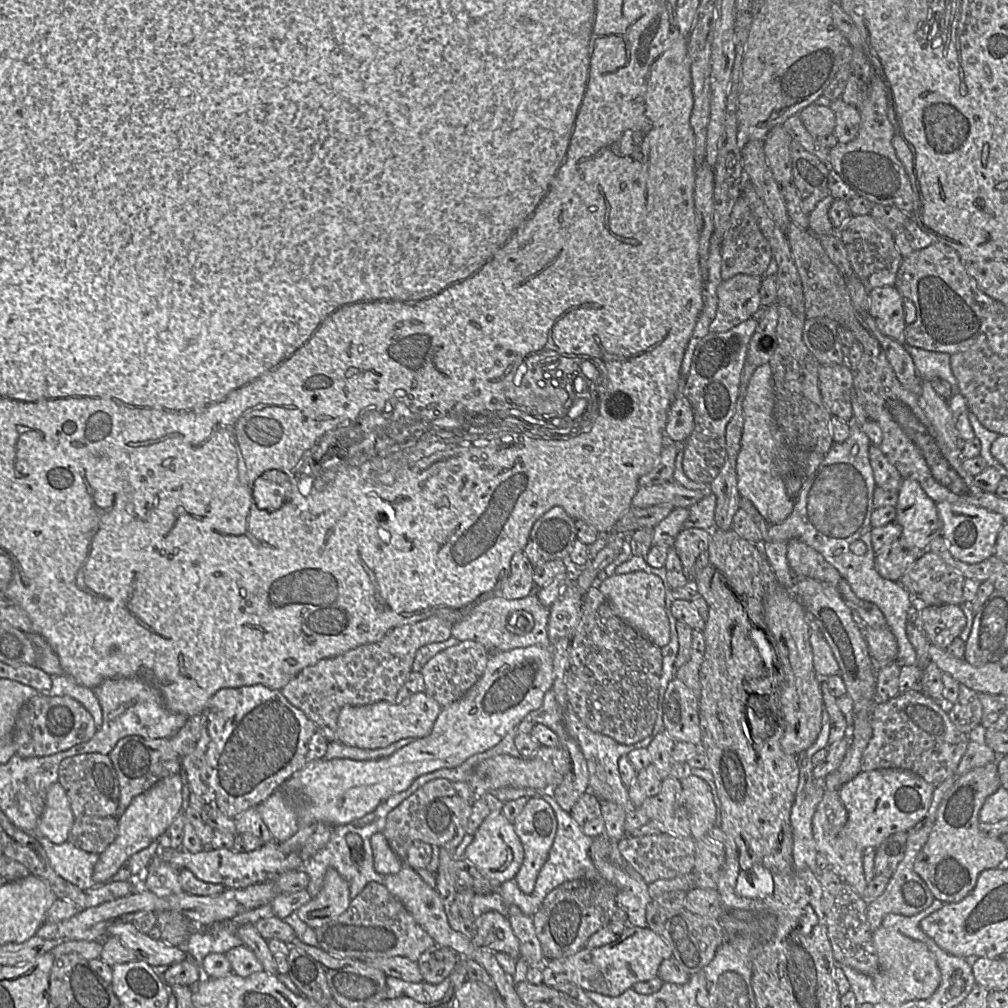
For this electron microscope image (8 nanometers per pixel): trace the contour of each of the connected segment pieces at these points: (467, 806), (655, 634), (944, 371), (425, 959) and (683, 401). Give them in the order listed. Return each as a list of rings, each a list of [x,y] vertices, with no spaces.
[[[436,778],[419,787],[387,815],[383,834],[404,862],[408,848],[415,841],[455,850],[467,834],[471,812],[472,804],[458,795],[455,782],[446,778]]]
[[[644,571],[613,574],[597,587],[606,597],[612,612],[656,646],[662,648],[671,640],[670,620],[666,607],[666,588],[662,579]]]
[[[904,344],[904,346],[924,381],[932,382],[937,378],[947,380],[953,387],[953,393],[959,393],[957,391],[957,380],[951,369],[949,354],[928,351],[907,344]]]
[[[434,945],[427,949],[417,961],[423,981],[440,984],[459,965],[460,957],[458,952],[449,947]]]
[[[677,396],[670,406],[665,435],[675,443],[683,443],[694,429],[694,413],[686,397]]]

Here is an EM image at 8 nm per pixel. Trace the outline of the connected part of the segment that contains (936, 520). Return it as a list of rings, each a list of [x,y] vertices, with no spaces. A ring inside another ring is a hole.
[[[904,479],[898,490],[896,505],[896,522],[901,527],[900,541],[909,548],[925,551],[930,543],[941,535],[941,519],[937,510],[937,503],[923,490],[919,482],[913,479]]]

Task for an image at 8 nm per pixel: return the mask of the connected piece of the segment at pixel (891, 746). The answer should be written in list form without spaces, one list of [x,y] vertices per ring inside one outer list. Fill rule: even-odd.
[[[919,688],[877,703],[872,715],[873,735],[861,759],[861,771],[902,769],[922,777],[934,788],[954,774],[966,752],[968,737],[950,721],[948,710]]]

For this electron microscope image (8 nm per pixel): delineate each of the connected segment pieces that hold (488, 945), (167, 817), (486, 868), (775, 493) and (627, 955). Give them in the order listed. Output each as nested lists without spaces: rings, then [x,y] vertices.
[[[489,911],[475,919],[475,946],[491,951],[505,952],[515,959],[520,955],[520,941],[511,927],[509,918],[497,911]]]
[[[178,773],[161,779],[131,801],[124,813],[118,818],[116,839],[100,854],[94,866],[93,880],[97,885],[110,882],[132,855],[149,846],[169,828],[179,814],[183,813],[182,789],[182,778]]]
[[[502,811],[492,812],[479,826],[463,858],[474,864],[489,879],[503,883],[519,872],[525,858],[525,850],[521,839],[515,831],[514,823]]]
[[[770,365],[759,366],[751,376],[743,401],[744,426],[737,458],[738,491],[770,524],[784,521],[793,509],[784,479],[783,435],[774,418],[774,382]]]
[[[629,926],[614,942],[596,948],[584,947],[571,956],[553,960],[562,961],[564,970],[568,974],[568,982],[576,984],[585,991],[594,991],[616,997],[624,993],[627,989],[632,988],[636,983],[656,977],[659,973],[661,962],[670,954],[670,945],[658,933],[649,927]]]

